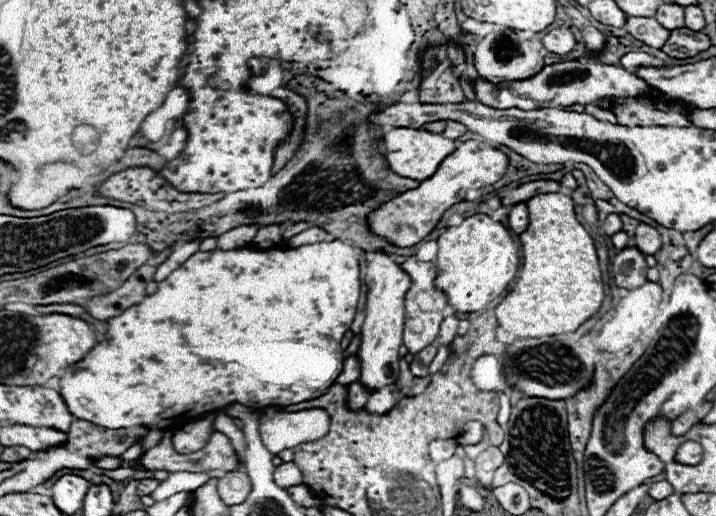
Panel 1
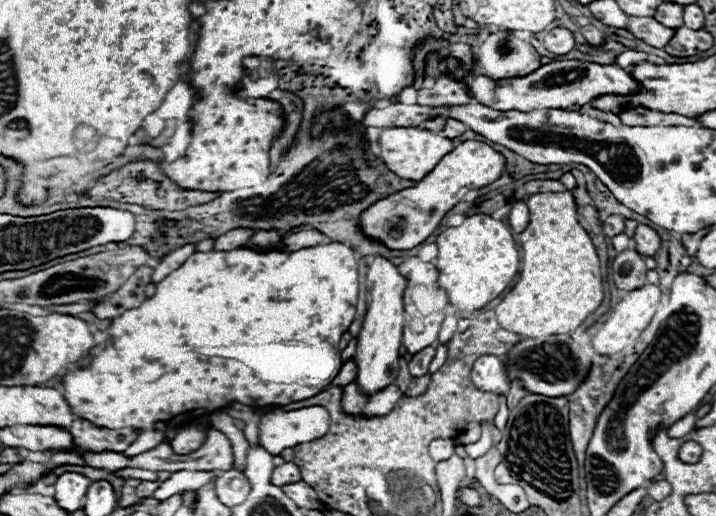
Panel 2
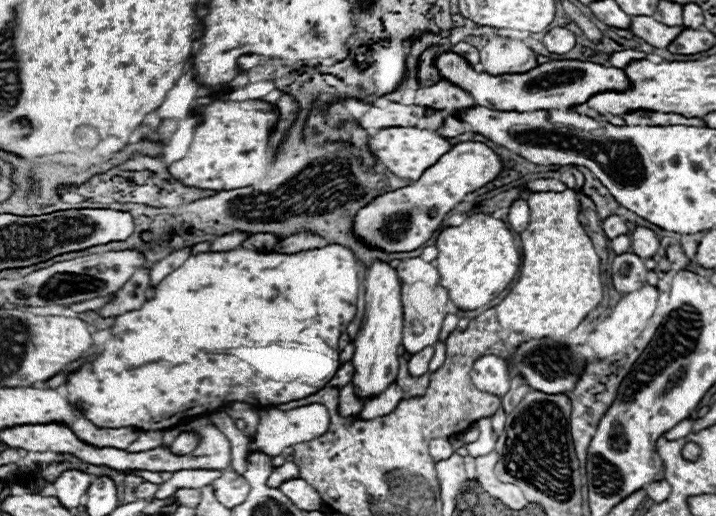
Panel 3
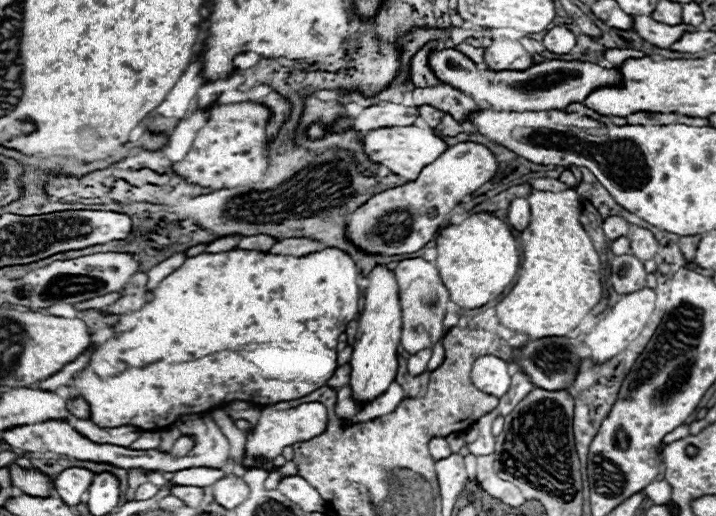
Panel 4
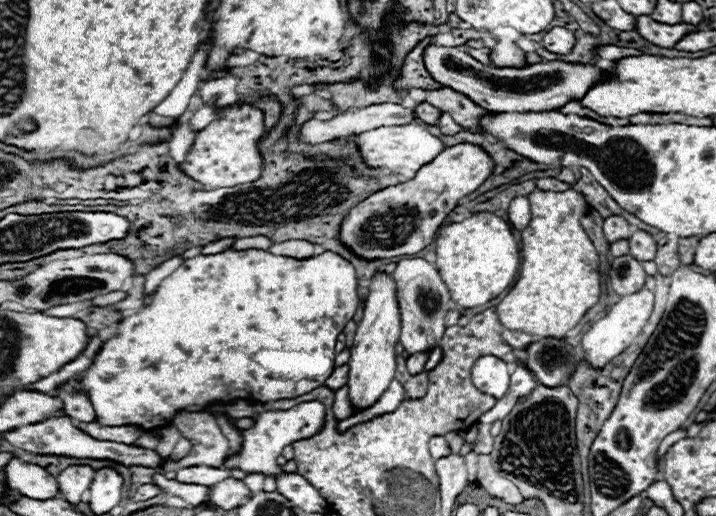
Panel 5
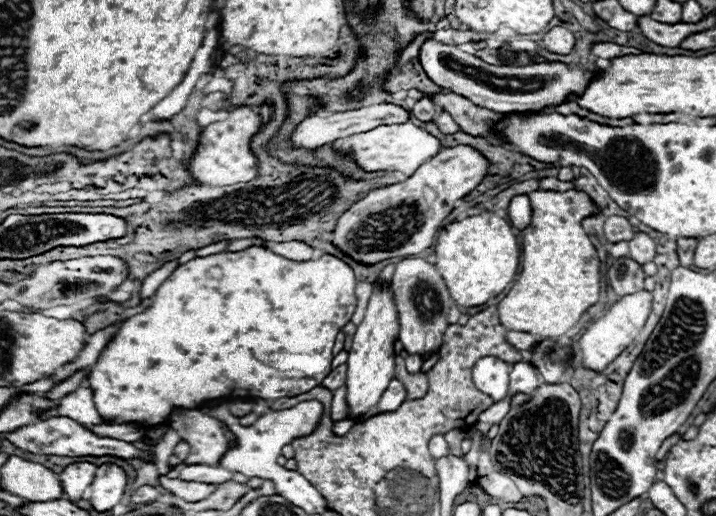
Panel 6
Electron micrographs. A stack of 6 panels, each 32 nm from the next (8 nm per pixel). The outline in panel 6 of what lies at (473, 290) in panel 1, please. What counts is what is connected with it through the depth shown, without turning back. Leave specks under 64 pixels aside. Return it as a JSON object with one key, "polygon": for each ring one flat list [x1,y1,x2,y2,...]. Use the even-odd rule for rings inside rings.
{"polygon":[[482,212,444,226,436,240,436,258,436,268,454,302,458,306,480,306,504,292,504,288,514,280,520,266,520,246,508,220,494,212]]}

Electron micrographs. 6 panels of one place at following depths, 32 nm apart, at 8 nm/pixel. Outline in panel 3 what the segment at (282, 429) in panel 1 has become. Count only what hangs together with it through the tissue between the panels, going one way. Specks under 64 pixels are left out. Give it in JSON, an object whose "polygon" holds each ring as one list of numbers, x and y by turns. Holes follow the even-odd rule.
{"polygon":[[308,404,294,410,276,410,276,408,262,410,256,434,248,442,248,452,264,452,266,456,274,458,282,454,286,446,294,446,298,442,308,442,312,438,318,438,328,430,328,424,330,424,330,418,322,404]]}

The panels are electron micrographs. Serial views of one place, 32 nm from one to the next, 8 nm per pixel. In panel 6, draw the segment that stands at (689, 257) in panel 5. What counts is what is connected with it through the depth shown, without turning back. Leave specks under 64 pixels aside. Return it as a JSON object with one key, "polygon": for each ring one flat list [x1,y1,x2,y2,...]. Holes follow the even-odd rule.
{"polygon":[[678,238,678,248,676,248,676,252,678,252,680,266,686,266,686,268,692,266,692,258,694,258,696,244,698,244,698,240,694,240,694,238]]}

